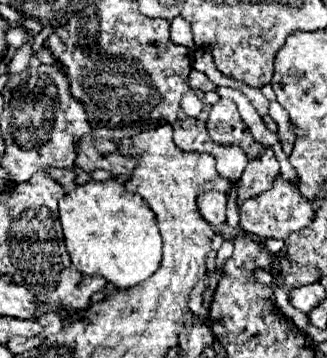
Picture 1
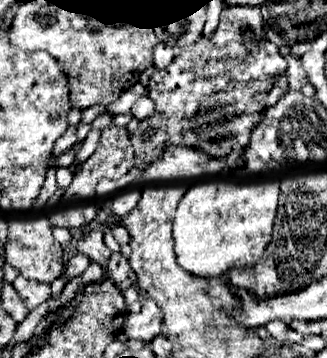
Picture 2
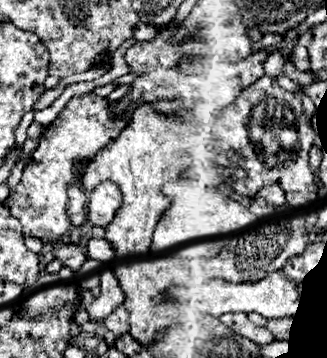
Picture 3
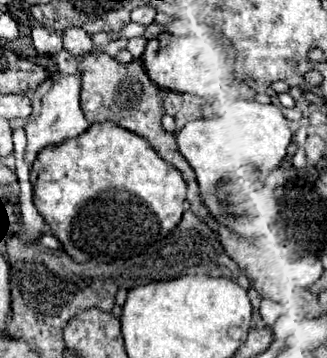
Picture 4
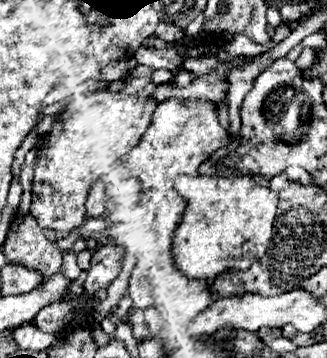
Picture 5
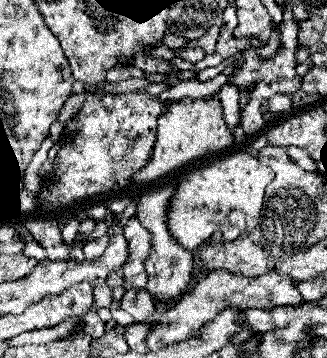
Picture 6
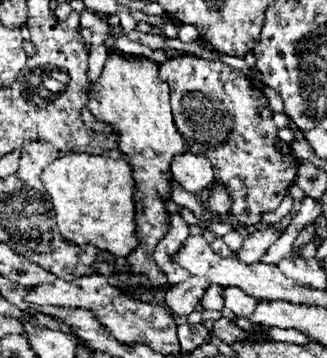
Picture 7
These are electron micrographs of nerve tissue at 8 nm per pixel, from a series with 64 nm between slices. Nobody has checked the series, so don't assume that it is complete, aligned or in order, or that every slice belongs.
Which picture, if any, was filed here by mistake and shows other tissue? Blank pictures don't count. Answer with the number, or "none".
4

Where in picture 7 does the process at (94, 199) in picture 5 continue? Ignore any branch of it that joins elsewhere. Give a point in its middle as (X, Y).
(219, 204)

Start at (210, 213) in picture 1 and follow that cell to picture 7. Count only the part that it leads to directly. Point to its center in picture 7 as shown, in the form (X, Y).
(195, 173)

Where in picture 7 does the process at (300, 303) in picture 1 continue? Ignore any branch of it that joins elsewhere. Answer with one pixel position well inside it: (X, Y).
(308, 272)

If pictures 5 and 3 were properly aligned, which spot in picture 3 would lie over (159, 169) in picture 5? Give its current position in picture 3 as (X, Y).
(140, 168)

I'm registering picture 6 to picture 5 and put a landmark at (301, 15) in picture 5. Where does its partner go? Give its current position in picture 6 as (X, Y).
(304, 25)

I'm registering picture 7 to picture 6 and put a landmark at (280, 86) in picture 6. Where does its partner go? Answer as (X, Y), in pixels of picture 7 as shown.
(46, 59)

